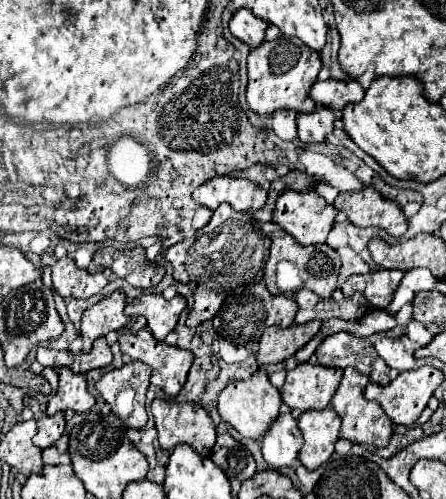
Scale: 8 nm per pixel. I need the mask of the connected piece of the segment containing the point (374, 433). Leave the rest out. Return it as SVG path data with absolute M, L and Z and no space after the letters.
M354 368L344 370L344 378L340 382L340 388L336 390L332 398L332 408L338 412L342 418L342 428L340 428L340 438L346 438L350 442L356 442L360 446L374 446L374 448L384 448L390 442L392 436L392 420L384 414L378 402L368 402L364 398L364 388L370 382L368 376L356 372Z

